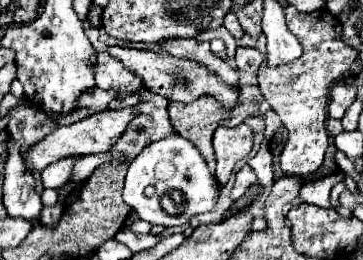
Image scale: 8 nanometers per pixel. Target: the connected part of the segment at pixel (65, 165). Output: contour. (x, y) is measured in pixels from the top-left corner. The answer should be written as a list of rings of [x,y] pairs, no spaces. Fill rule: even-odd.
[[[66,157],[60,159],[52,165],[48,165],[42,171],[42,183],[46,189],[60,189],[62,185],[66,185],[72,179],[72,171],[74,171],[74,163],[78,157]]]

